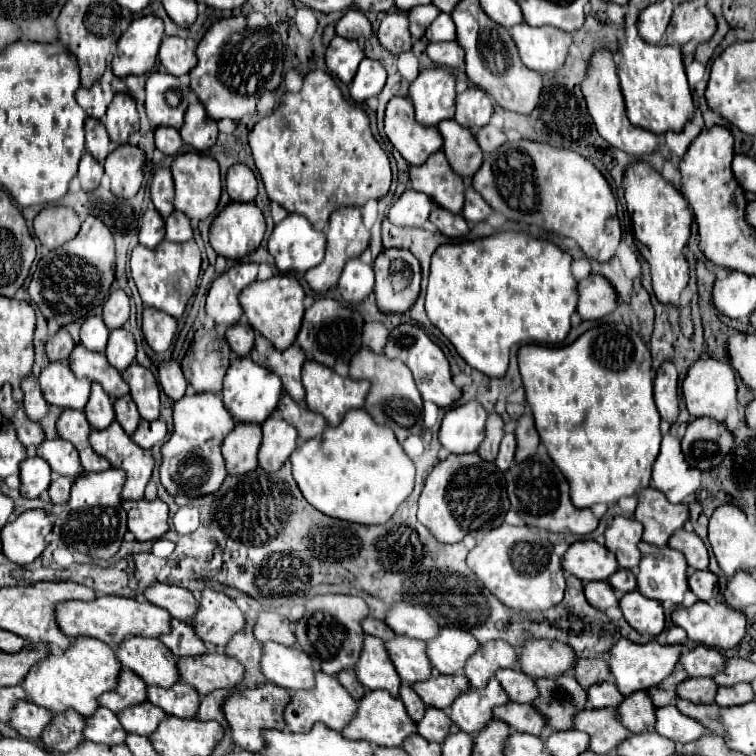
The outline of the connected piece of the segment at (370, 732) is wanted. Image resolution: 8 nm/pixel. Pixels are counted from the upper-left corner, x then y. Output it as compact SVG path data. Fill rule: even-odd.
M367 690L365 696L359 700L357 712L353 716L353 722L349 722L343 728L343 736L349 740L367 740L375 746L401 746L401 742L411 736L413 732L417 732L415 722L407 716L405 706L399 698L393 698L389 692L385 690Z

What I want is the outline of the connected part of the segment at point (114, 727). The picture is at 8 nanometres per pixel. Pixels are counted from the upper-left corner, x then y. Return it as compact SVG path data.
M97 708L91 716L85 718L83 736L91 742L103 742L103 744L123 744L125 730L121 730L121 724L117 722L115 712L109 708Z

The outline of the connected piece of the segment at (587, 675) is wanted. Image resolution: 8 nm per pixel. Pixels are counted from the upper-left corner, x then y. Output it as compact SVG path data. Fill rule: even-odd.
M577 658L573 664L573 674L585 690L605 680L613 682L613 676L609 674L609 668L605 666L603 658Z

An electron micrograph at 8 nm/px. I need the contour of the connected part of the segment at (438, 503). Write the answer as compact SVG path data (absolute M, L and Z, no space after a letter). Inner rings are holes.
M449 454L445 460L435 464L419 496L421 524L445 544L459 542L467 534L485 536L489 530L503 524L507 510L509 498L505 476L493 462L481 460L479 454Z

